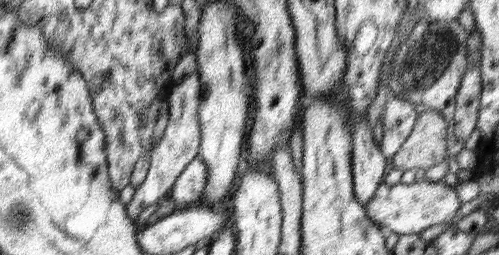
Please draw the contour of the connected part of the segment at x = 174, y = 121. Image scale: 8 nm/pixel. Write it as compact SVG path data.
M195 70L179 83L169 95L168 124L162 138L151 149L150 167L142 185L135 188L134 197L127 207L128 217L136 221L138 214L148 205L161 202L170 193L178 176L197 156L201 142L198 106L200 97L200 74Z

